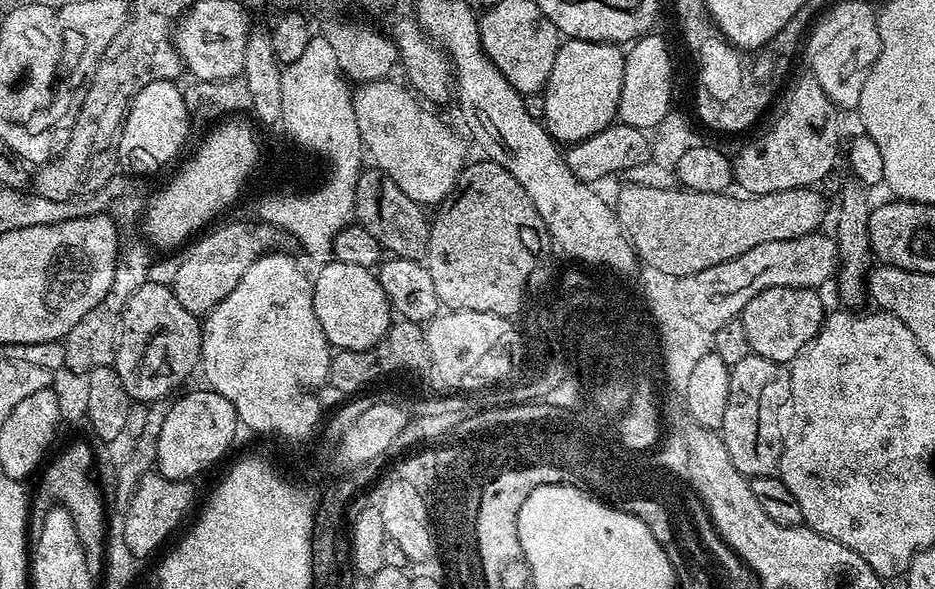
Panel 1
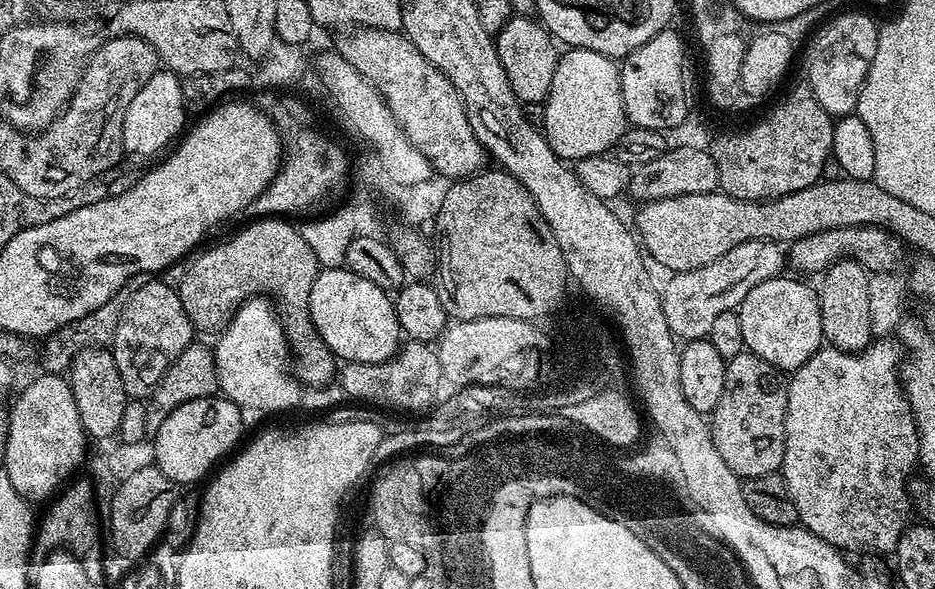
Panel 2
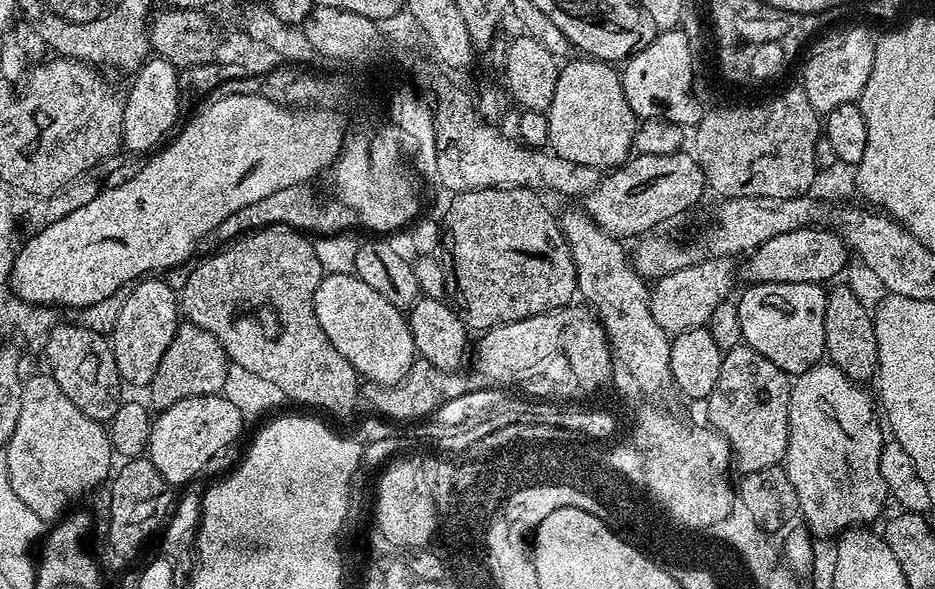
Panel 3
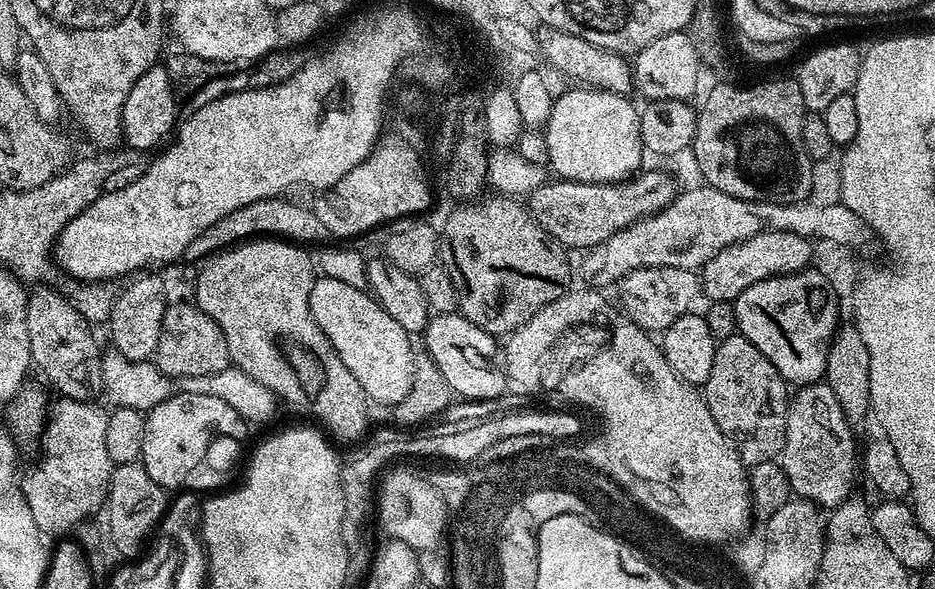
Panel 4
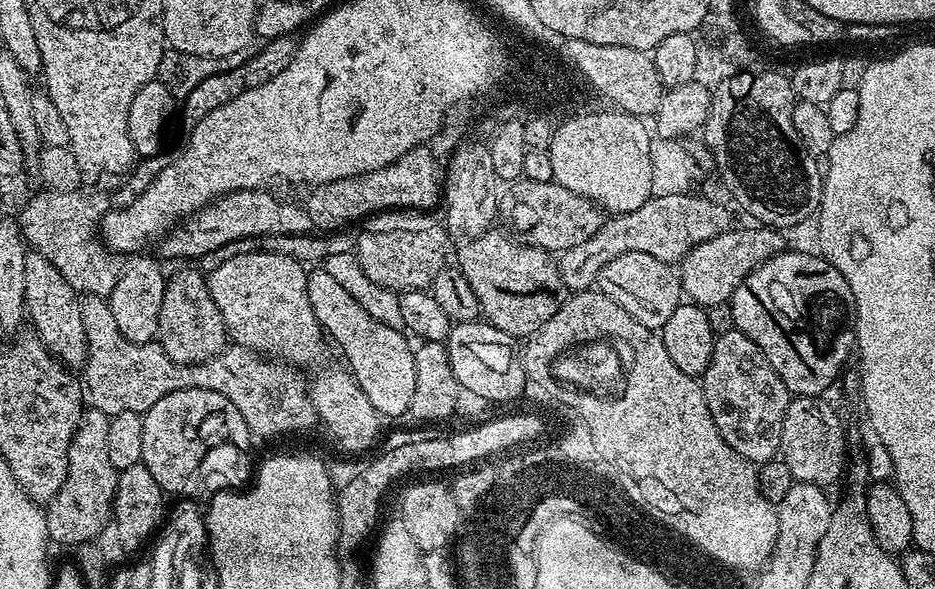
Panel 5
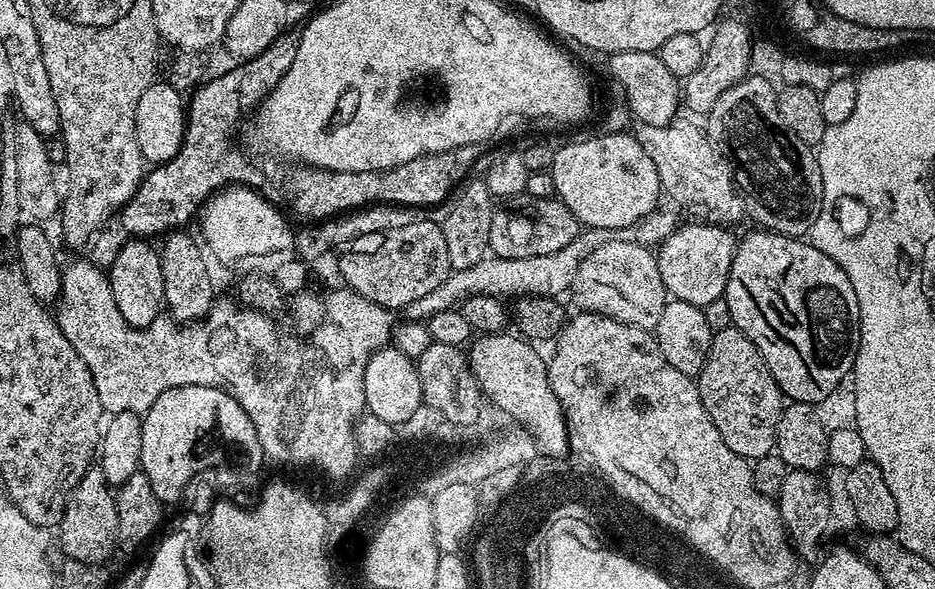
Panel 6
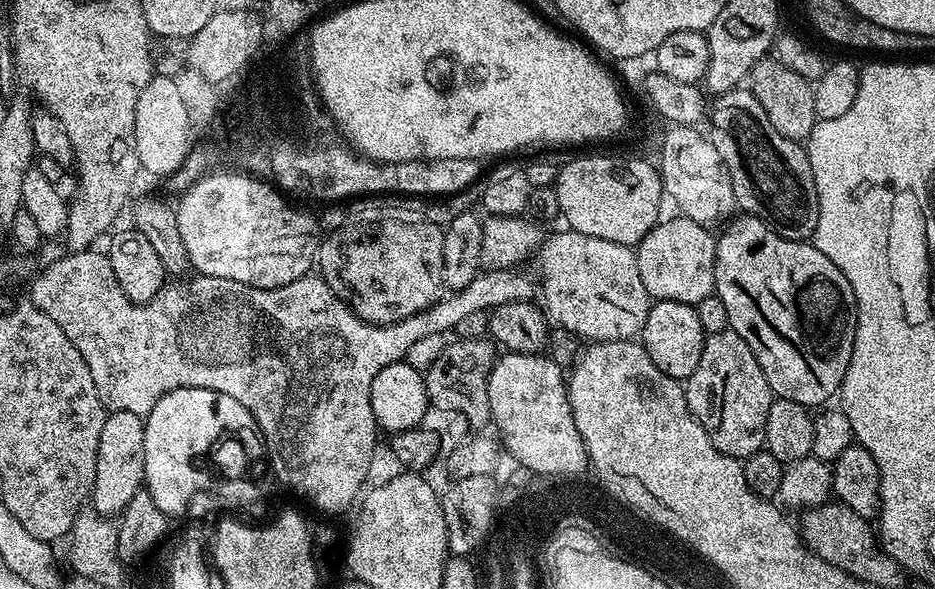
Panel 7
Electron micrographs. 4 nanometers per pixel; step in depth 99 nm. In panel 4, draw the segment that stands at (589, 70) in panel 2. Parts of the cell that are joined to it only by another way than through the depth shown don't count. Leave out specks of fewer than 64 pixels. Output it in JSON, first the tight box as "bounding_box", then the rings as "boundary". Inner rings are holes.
{"bounding_box":[543,86,646,184],"boundary":[[[572,86],[569,92],[564,92],[555,97],[552,102],[552,113],[548,119],[546,127],[543,129],[544,137],[546,138],[546,146],[550,146],[550,154],[548,155],[548,164],[550,168],[563,180],[577,180],[578,182],[590,182],[591,184],[617,184],[620,180],[626,180],[636,175],[641,171],[642,165],[640,164],[646,159],[644,151],[644,143],[640,137],[640,112],[638,108],[628,101],[627,95],[619,92],[610,92],[607,88],[599,86]]]}

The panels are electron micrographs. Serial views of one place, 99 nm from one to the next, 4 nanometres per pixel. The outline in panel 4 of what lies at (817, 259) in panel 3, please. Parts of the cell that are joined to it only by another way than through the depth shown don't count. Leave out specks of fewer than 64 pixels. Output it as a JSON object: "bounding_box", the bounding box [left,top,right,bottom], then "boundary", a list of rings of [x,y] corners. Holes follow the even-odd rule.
{"bounding_box":[699,232,813,301],"boundary":[[[759,232],[754,238],[746,238],[726,250],[718,250],[699,273],[702,292],[709,301],[736,301],[742,290],[750,290],[754,282],[762,282],[775,276],[789,276],[805,271],[813,263],[813,241],[807,236],[789,232]]]}

